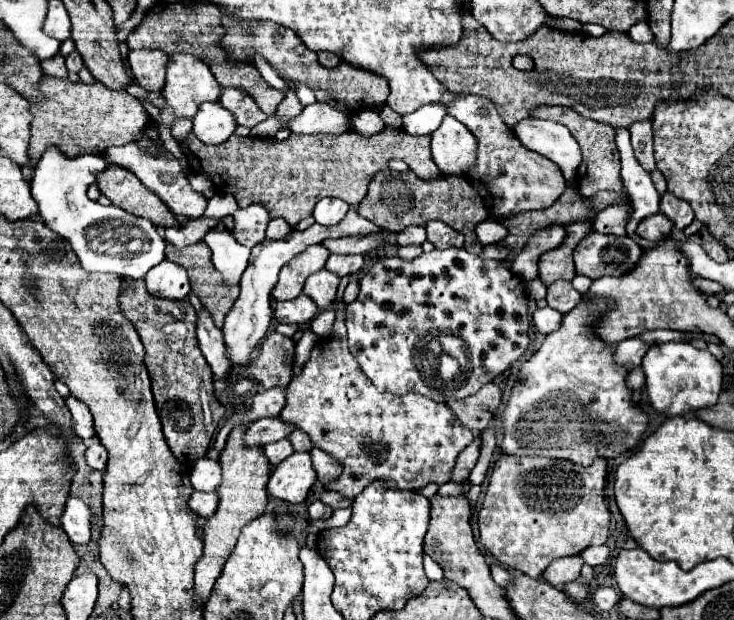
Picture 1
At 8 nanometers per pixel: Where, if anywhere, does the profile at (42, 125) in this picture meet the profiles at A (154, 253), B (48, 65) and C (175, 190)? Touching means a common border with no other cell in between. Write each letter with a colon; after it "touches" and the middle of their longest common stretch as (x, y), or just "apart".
A: touches (66, 155)
B: touches (55, 77)
C: touches (119, 145)

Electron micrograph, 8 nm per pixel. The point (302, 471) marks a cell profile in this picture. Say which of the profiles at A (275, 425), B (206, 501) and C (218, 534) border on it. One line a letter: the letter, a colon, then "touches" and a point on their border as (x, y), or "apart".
A: apart
B: apart
C: touches (267, 482)

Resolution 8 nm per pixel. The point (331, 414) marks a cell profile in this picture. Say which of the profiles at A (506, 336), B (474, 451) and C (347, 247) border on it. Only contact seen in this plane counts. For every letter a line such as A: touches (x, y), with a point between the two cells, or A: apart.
A: touches (387, 391)
B: touches (457, 456)
C: apart

